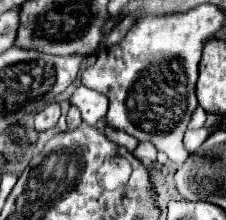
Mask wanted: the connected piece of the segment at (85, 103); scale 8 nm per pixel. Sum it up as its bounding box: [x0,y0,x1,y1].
[71,86,113,128]

